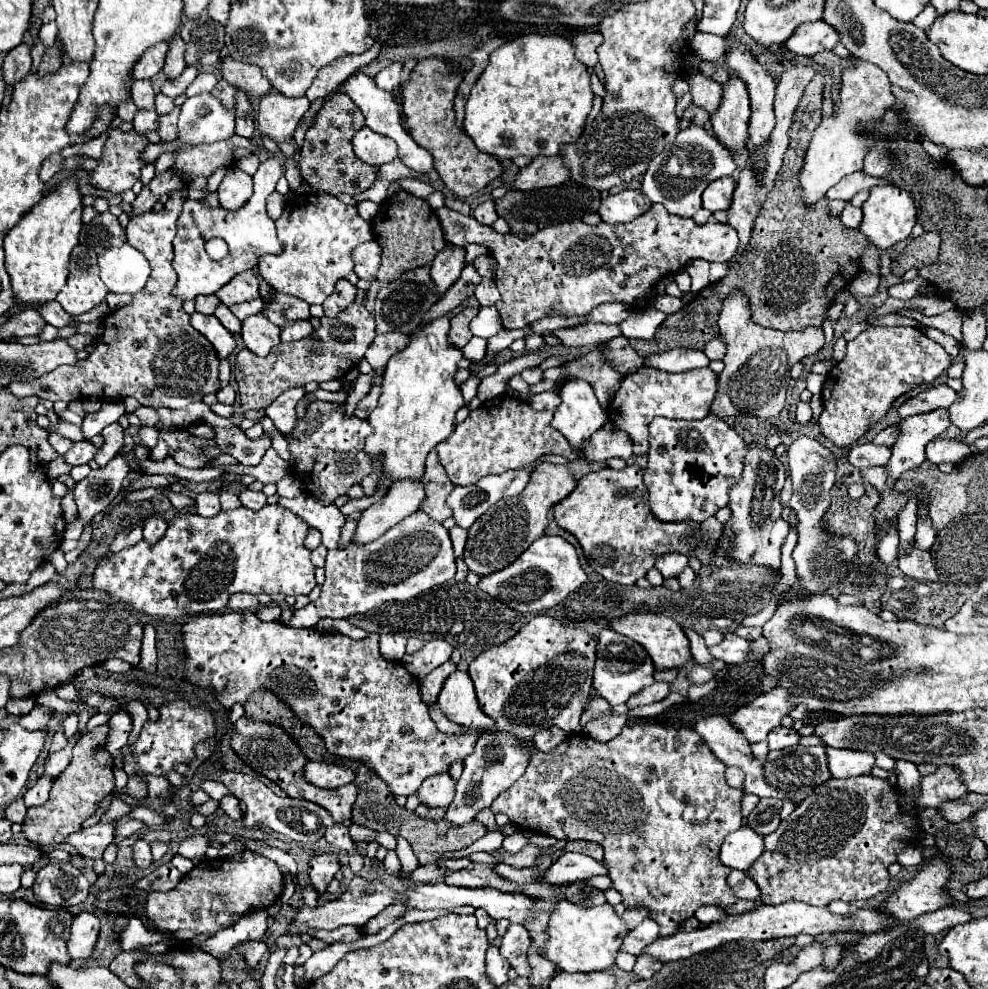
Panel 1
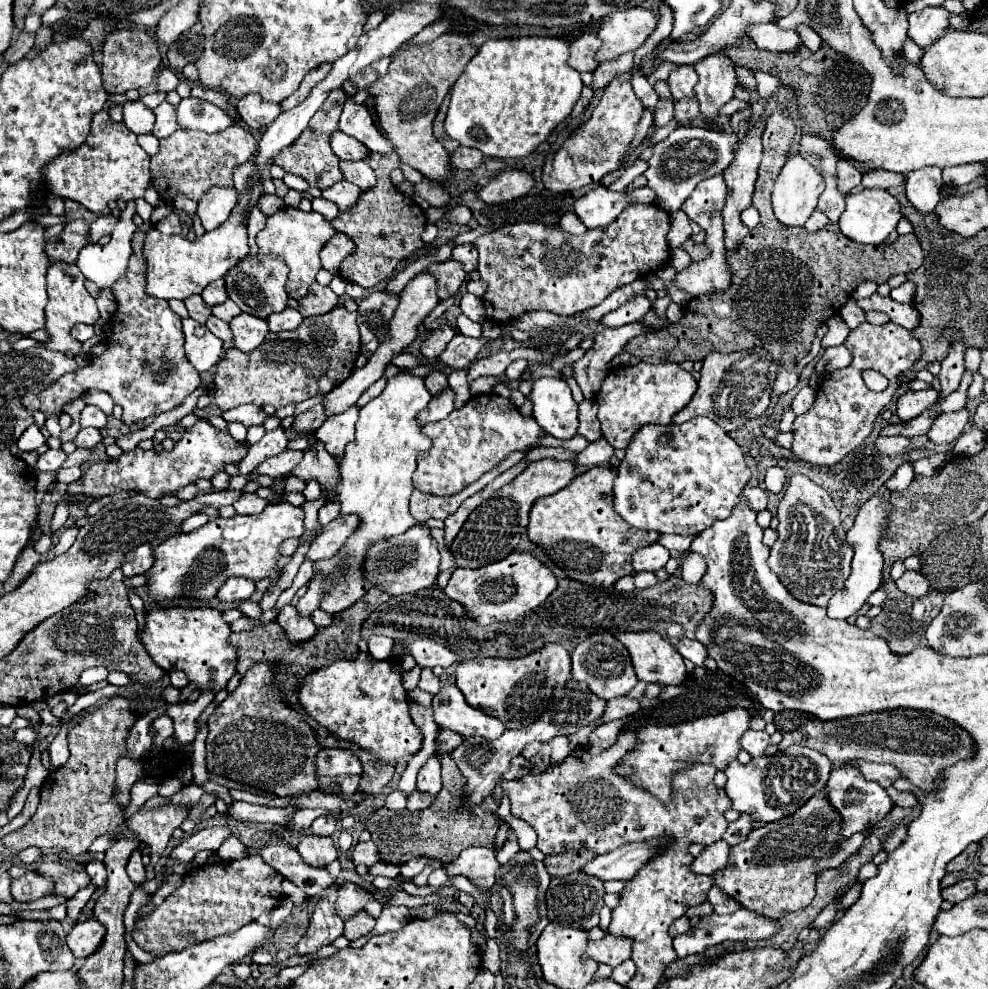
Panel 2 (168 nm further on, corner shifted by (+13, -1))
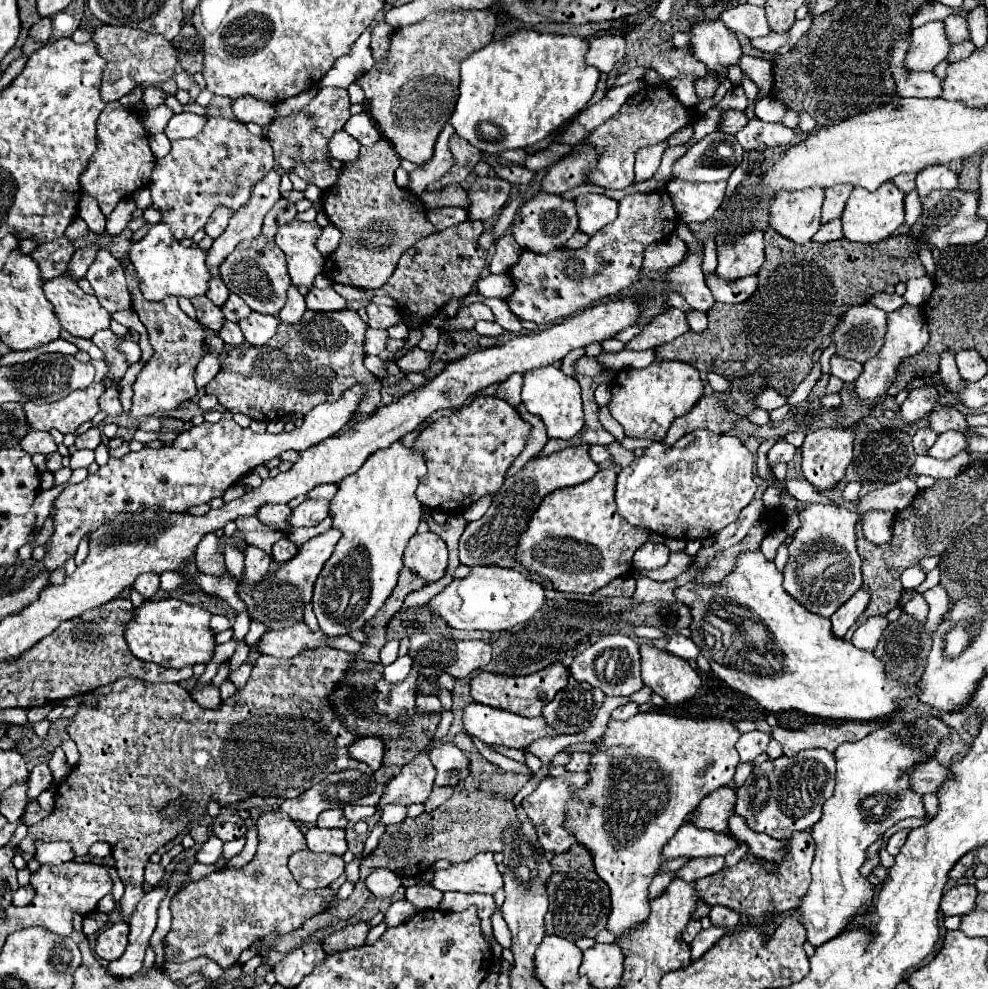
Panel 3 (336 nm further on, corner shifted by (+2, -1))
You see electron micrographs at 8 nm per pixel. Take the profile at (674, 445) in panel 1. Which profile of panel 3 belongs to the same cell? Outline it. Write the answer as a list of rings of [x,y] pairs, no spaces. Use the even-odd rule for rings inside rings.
[[[699,429],[683,435],[673,447],[667,447],[667,443],[663,441],[655,441],[629,467],[619,471],[615,489],[617,509],[631,525],[645,527],[649,531],[655,531],[657,535],[685,541],[703,541],[713,537],[729,523],[737,521],[741,509],[749,505],[757,491],[753,469],[753,453],[737,437],[731,435],[717,435],[713,431]]]

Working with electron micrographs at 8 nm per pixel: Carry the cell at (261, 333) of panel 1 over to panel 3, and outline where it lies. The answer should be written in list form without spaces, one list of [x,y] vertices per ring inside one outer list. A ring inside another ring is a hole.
[[[251,313],[247,319],[239,321],[239,327],[245,335],[245,341],[251,345],[265,345],[277,331],[279,319],[273,315],[261,315],[261,313]]]

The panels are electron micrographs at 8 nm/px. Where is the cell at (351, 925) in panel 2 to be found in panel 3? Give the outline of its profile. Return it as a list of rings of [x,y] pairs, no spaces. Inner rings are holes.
[[[357,921],[357,923],[347,923],[343,929],[333,931],[323,939],[323,949],[325,953],[333,951],[345,951],[351,947],[361,947],[371,931],[369,921]]]

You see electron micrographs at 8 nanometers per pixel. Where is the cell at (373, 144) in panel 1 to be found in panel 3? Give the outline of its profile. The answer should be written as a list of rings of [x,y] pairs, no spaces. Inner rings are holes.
[[[337,131],[333,135],[333,139],[329,141],[329,151],[331,151],[331,157],[333,159],[339,159],[343,163],[349,163],[349,161],[355,161],[359,157],[359,141],[357,139],[351,139],[351,135],[347,135],[345,131]]]

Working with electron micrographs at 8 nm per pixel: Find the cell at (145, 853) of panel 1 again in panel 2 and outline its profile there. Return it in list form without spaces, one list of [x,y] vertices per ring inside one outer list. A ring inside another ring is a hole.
[[[134,851],[134,853],[132,853],[132,857],[130,857],[126,869],[128,869],[130,879],[132,879],[136,885],[140,885],[140,883],[146,881],[146,869],[144,869],[144,863],[142,863],[142,855],[140,855],[140,851]]]

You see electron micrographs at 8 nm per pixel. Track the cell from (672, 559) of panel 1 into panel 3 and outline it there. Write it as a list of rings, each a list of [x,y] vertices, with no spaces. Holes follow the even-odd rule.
[[[647,541],[645,545],[641,545],[635,551],[633,565],[637,569],[659,569],[659,567],[665,567],[667,565],[669,555],[671,555],[671,551],[663,543]]]

